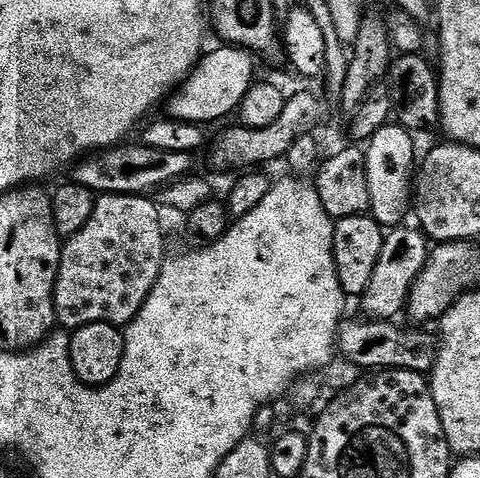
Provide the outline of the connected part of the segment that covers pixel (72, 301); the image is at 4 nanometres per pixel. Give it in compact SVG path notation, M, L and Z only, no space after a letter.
M103 194L91 212L91 220L79 228L62 245L61 263L57 269L57 283L53 289L53 312L58 323L65 328L76 328L106 322L124 328L143 308L155 280L159 280L161 265L165 263L165 230L161 227L161 214L158 203L152 197L139 194Z

